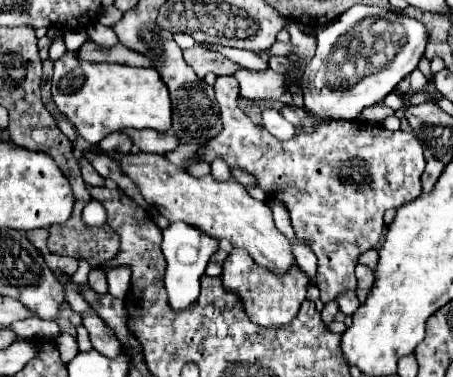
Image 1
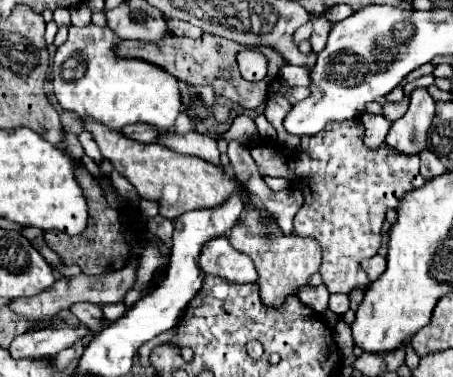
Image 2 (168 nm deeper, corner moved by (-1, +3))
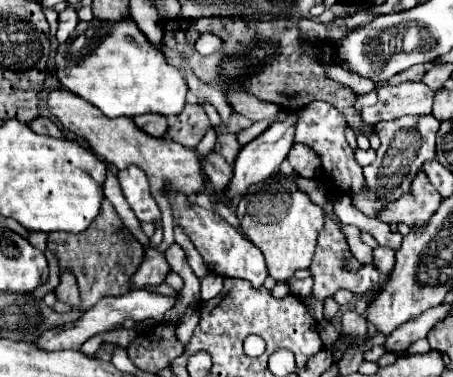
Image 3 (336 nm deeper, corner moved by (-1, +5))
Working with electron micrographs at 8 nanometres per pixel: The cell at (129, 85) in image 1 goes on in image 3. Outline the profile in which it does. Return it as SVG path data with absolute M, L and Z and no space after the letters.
M130 15L124 17L124 21L106 25L94 25L94 21L90 23L80 21L70 39L62 43L56 51L56 75L62 87L96 105L106 117L122 117L122 115L136 117L142 113L160 113L168 117L182 113L186 105L188 85L184 81L182 71L164 61L160 49L156 49L156 45L152 45L146 39L146 35L138 29L136 21Z

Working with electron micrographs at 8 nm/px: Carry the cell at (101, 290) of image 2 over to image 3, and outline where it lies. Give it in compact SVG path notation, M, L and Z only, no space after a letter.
M150 247L144 255L140 269L132 277L132 285L140 287L140 289L148 287L148 285L160 285L160 283L164 283L168 273L170 273L170 265L168 265L164 253Z

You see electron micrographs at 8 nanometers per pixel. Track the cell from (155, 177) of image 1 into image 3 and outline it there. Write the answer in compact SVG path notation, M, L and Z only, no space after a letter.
M66 89L50 91L46 103L48 103L50 113L64 125L64 129L72 131L76 137L86 139L96 155L102 155L108 163L116 165L118 169L126 169L128 165L134 163L146 173L146 177L150 181L152 197L158 201L160 211L162 211L164 240L156 247L156 250L165 253L166 249L174 243L174 225L172 225L170 197L164 193L164 187L172 185L174 191L180 189L184 195L198 193L204 187L202 167L200 167L196 151L192 151L190 147L184 147L176 141L148 137L148 133L142 133L140 129L136 129L136 125L132 125L132 119L128 119L128 117L108 119L94 105L88 105L88 101L84 101L82 97L76 97L74 93L68 93Z

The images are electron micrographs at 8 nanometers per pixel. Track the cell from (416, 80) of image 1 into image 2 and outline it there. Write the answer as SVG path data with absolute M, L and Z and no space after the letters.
M416 87L410 95L410 107L404 117L392 123L386 143L402 153L420 153L426 147L426 135L432 125L432 103L424 87Z

